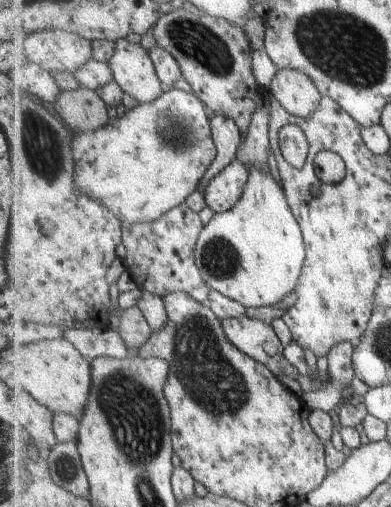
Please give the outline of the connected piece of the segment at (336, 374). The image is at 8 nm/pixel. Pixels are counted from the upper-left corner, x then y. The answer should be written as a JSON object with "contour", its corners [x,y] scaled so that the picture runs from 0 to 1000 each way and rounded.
{"contour":[[[893,673],[867,677],[847,688],[839,700],[844,750],[821,771],[775,785],[798,811],[806,807],[847,811],[895,775],[898,751],[910,744],[903,722],[905,688],[908,680]]]}

